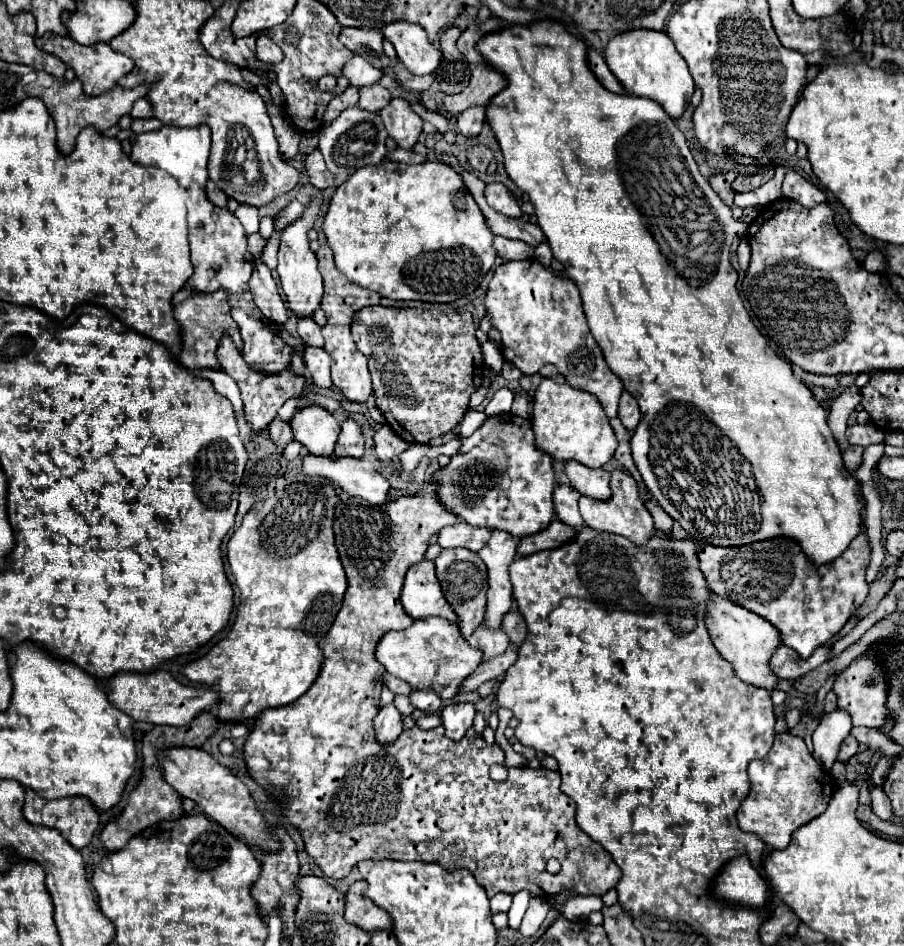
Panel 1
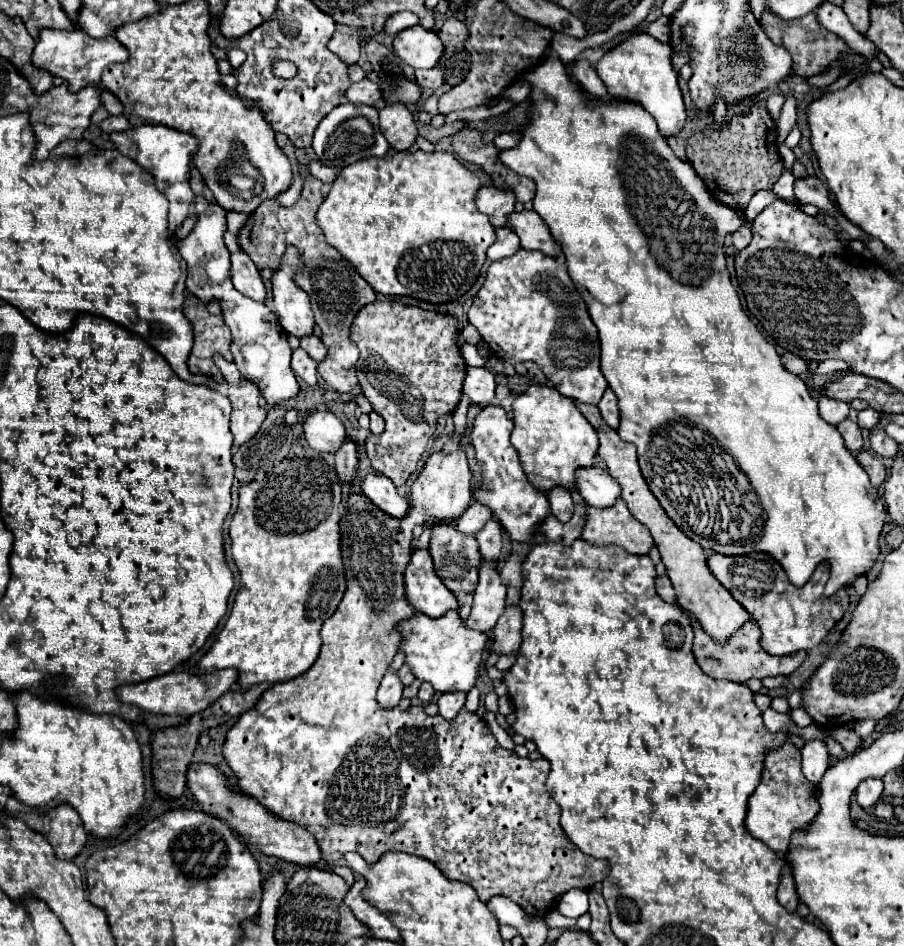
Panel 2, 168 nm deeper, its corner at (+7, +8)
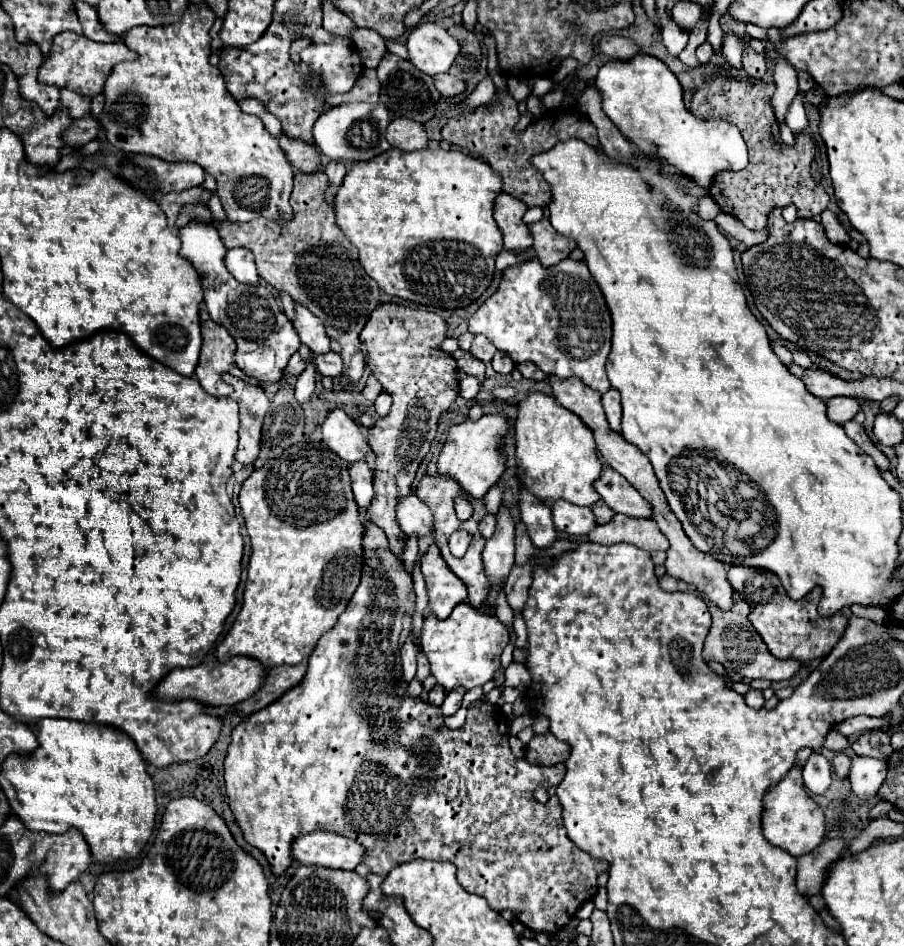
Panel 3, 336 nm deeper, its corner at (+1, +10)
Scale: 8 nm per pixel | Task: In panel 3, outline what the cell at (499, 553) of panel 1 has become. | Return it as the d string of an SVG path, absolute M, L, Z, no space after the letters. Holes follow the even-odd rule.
M486 514L482 520L480 520L480 534L488 540L496 530L496 516L492 514Z

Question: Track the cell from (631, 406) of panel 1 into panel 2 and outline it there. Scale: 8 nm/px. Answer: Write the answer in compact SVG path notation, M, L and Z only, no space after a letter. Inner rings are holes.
M610 388L604 392L598 408L600 408L600 414L602 414L604 422L610 428L616 430L618 428L618 422L620 422L620 410L618 410L618 398L616 398L616 394Z

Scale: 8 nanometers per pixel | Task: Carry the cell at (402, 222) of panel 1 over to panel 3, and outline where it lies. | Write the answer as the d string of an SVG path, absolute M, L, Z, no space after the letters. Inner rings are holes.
M390 148L382 152L380 156L366 160L366 162L354 162L348 174L344 176L344 182L334 198L334 212L336 212L336 226L344 232L344 236L358 248L358 258L366 270L366 274L376 280L380 290L384 290L390 296L398 296L404 300L412 300L416 304L424 306L434 306L434 308L464 308L470 302L474 302L492 282L494 276L494 258L502 250L502 232L498 230L492 208L494 208L494 198L502 192L502 180L500 174L496 174L486 162L478 158L470 158L458 150L416 150L416 152L404 152L398 148Z

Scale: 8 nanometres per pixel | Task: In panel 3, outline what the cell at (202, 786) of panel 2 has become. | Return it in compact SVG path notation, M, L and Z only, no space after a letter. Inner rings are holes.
M332 832L300 834L292 842L294 862L306 866L354 870L360 864L362 854L364 848L358 842Z

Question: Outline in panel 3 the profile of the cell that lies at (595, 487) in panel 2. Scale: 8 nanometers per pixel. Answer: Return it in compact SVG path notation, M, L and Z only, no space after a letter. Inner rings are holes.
M604 468L594 488L610 510L636 518L650 518L650 504L616 470Z

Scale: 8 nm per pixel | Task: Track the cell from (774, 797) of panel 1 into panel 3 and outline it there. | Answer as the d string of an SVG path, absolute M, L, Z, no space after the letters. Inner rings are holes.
M794 764L790 772L770 790L764 794L764 814L762 814L762 830L764 838L790 852L794 858L808 854L818 846L826 834L826 822L824 822L824 810L806 794L804 780L802 780L802 768Z

